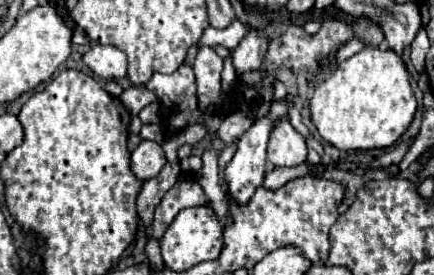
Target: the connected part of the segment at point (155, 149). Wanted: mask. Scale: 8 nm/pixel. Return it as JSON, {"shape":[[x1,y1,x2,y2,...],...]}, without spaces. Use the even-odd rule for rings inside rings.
{"shape":[[141,141,131,153,131,171,139,181,147,181,159,175,161,167,167,163,163,149,155,141]]}

